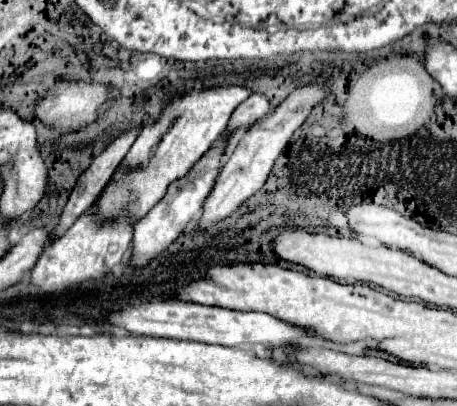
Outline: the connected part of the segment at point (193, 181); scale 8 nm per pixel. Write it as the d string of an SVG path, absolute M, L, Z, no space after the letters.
M221 134L215 140L215 144L209 148L209 152L205 152L205 156L201 156L201 160L197 160L197 164L193 164L193 168L181 180L169 184L163 200L159 200L153 206L153 210L149 210L137 222L133 238L133 256L131 256L133 266L145 266L151 258L159 256L171 242L175 242L175 238L185 230L185 226L193 220L193 216L201 214L201 204L205 204L205 196L209 196L219 176L219 170L223 168L223 158L227 156L227 146L231 136L233 134Z

